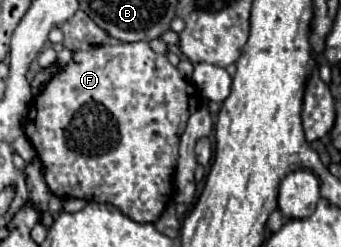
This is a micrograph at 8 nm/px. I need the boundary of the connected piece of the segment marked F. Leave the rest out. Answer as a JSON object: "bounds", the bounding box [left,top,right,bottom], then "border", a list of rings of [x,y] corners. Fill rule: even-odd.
{"bounds":[24,42,198,222],"border":[[[148,42],[102,44],[102,46],[86,50],[86,52],[74,52],[74,58],[70,60],[70,64],[64,66],[56,76],[52,76],[52,80],[46,84],[46,88],[34,98],[24,130],[26,130],[28,140],[32,142],[38,158],[44,164],[48,188],[56,196],[60,196],[60,198],[94,200],[94,202],[102,202],[102,204],[114,204],[116,208],[126,212],[126,216],[130,216],[132,220],[156,222],[158,216],[162,214],[166,202],[172,196],[172,190],[174,190],[174,170],[176,170],[176,162],[178,162],[178,142],[180,142],[180,136],[182,136],[182,132],[186,128],[186,120],[190,116],[190,108],[196,108],[196,104],[198,104],[196,88],[180,76],[178,68],[172,66],[164,54],[156,54],[148,46]]]}

